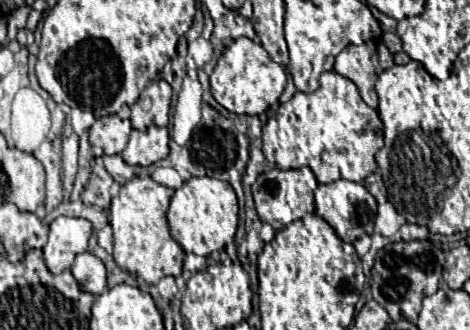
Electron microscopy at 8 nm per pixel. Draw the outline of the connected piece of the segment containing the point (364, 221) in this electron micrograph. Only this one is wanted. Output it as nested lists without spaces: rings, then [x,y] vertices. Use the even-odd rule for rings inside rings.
[[[342,178],[332,184],[320,184],[314,192],[314,200],[316,214],[322,216],[344,242],[354,242],[362,234],[372,234],[376,218],[376,198],[366,190],[364,184],[356,184]]]

